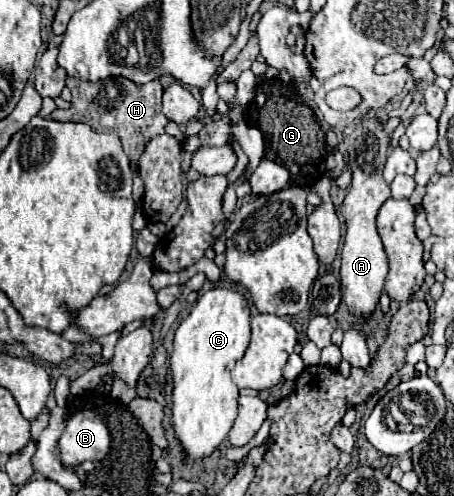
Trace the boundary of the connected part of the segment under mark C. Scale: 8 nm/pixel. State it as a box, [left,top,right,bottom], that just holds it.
[171,289,251,461]

